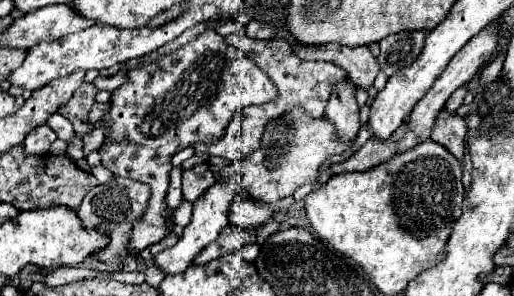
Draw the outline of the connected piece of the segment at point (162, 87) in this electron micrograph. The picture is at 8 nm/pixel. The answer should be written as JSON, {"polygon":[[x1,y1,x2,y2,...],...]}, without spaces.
{"polygon":[[202,32,192,38,188,44,178,50,162,56,158,64,138,64,136,68,126,70,126,82,112,90,108,100,108,112,102,116,102,126,106,128,106,140,100,146,102,164,116,176,132,178,150,186,150,208,146,208,146,216,134,224,134,232,130,232,130,244,134,244,134,252,142,252,146,246,166,238,166,190,168,190,168,172,172,170,172,156,196,142,216,142,228,122,240,108,252,104,264,104,274,100,278,94,272,80,238,48,226,44,226,38,214,32]]}

